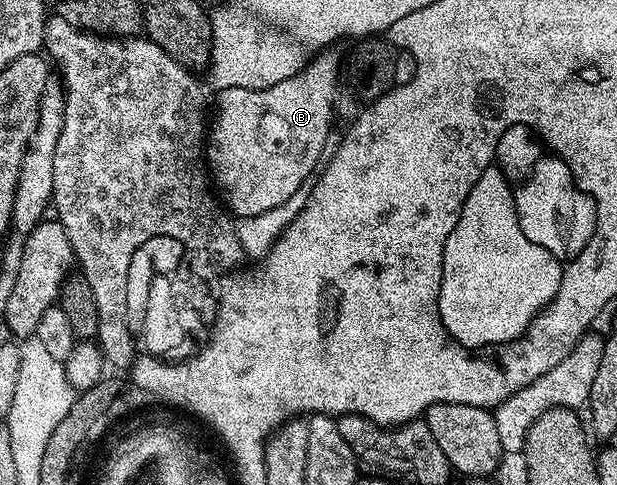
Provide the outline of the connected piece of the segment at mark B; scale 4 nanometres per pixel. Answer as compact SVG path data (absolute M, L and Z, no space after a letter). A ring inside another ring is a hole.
M333 51L319 53L322 53L319 57L311 56L301 71L292 75L292 79L280 79L280 83L272 83L272 87L228 87L217 90L218 102L215 105L213 102L212 105L204 161L208 166L213 188L235 218L261 215L264 211L272 211L272 207L280 207L288 199L299 196L301 189L298 188L306 180L309 182L312 174L319 168L323 160L322 152L326 149L326 140L330 137L330 124L334 121L334 96L338 93L340 61L339 54Z

